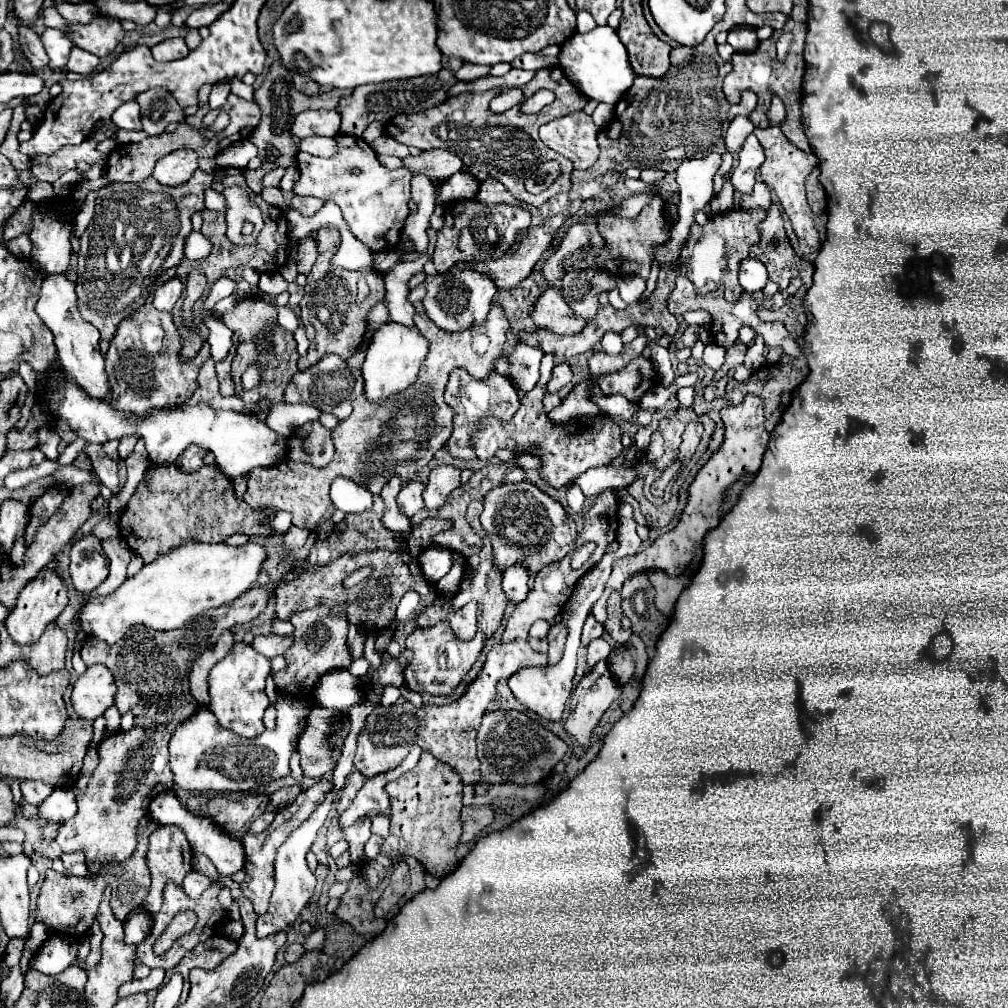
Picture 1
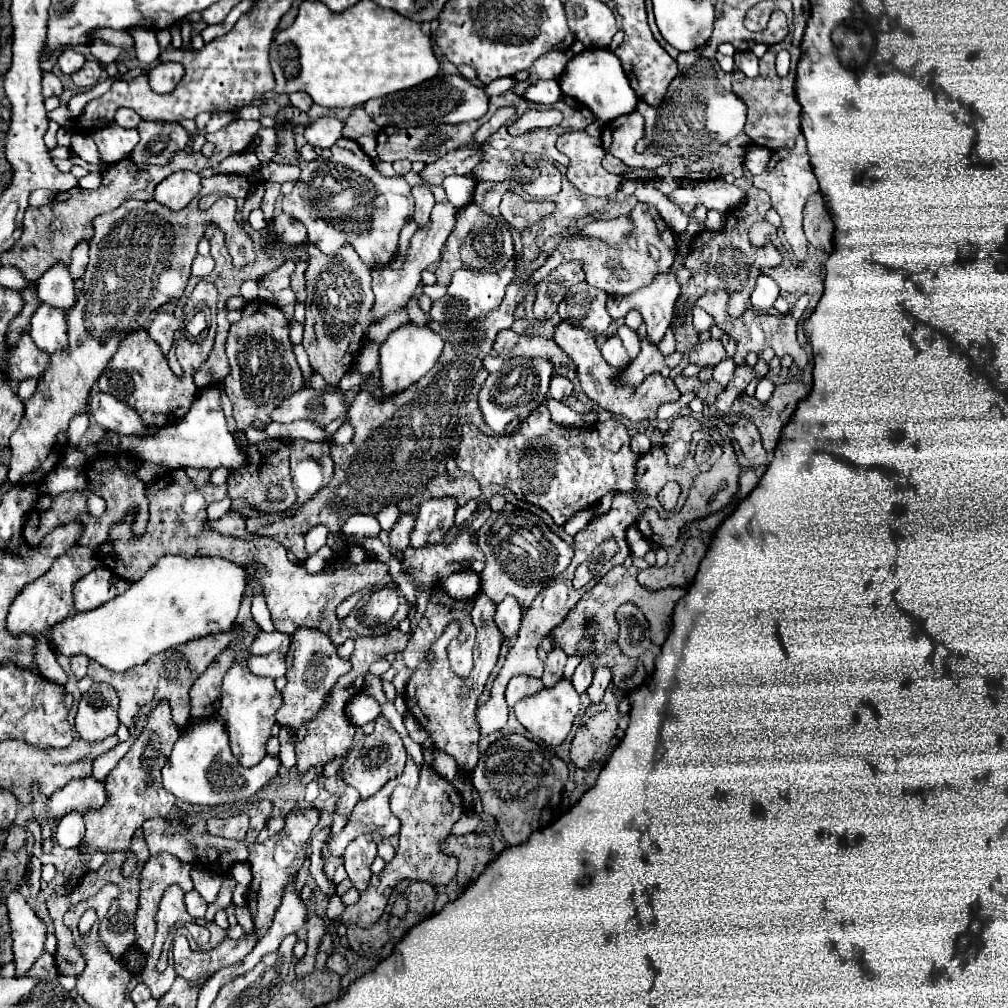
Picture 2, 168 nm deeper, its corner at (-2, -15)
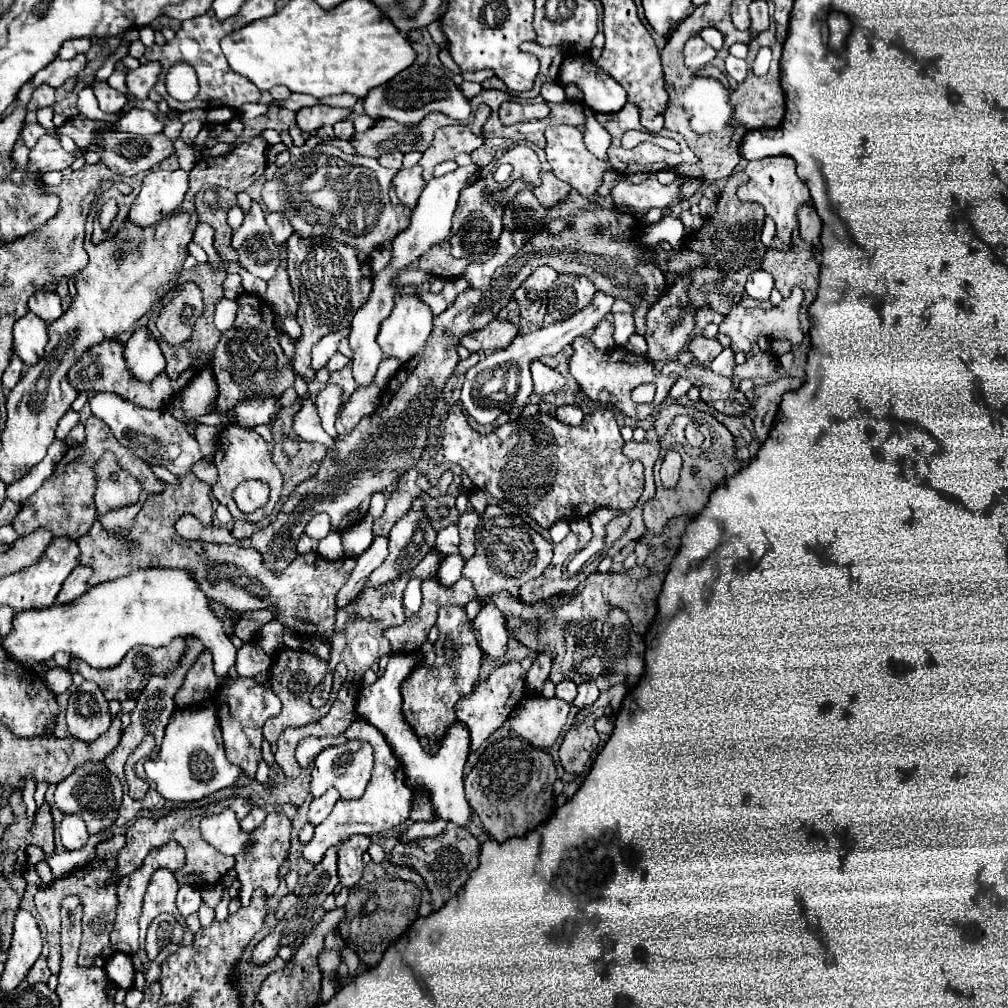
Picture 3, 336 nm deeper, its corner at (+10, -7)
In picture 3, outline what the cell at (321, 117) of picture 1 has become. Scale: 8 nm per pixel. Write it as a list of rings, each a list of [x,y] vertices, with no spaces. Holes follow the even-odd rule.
[[[311,106],[311,108],[301,108],[297,112],[297,126],[309,134],[325,124],[335,124],[339,120],[345,120],[351,110],[347,108],[331,108],[331,106]]]

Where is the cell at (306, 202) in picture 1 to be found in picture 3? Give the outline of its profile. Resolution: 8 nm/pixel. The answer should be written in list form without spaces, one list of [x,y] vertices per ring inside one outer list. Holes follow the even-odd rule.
[[[279,212],[267,214],[267,224],[271,228],[271,236],[273,236],[273,240],[275,240],[277,246],[285,244],[289,240],[289,236],[293,234],[293,226],[289,224],[287,216],[281,216]]]

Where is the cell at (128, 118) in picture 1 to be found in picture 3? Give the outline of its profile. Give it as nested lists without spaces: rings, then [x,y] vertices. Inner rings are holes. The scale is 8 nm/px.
[[[93,82],[93,88],[95,88],[95,96],[99,100],[99,108],[103,112],[119,112],[125,108],[127,98],[121,92],[109,88],[107,82]]]

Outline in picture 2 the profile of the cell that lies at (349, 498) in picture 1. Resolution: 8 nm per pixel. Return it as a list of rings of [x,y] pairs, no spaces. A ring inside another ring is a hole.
[[[351,516],[343,526],[343,534],[355,540],[377,538],[379,532],[381,532],[381,526],[377,524],[375,516]]]

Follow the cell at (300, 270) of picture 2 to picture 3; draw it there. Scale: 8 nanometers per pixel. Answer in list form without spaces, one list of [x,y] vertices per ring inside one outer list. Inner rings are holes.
[[[279,266],[275,276],[269,280],[269,286],[267,286],[267,292],[265,292],[263,300],[279,316],[287,316],[287,314],[297,312],[297,302],[293,298],[293,288],[289,284],[289,276],[287,276],[287,270],[283,266]]]

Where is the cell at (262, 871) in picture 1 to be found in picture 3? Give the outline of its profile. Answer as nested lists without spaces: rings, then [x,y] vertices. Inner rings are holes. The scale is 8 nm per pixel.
[[[227,808],[219,814],[205,816],[201,820],[199,828],[201,828],[203,840],[213,844],[219,852],[235,856],[235,860],[237,860],[235,872],[241,882],[241,890],[239,890],[241,906],[249,906],[251,896],[257,888],[265,890],[269,898],[275,894],[275,890],[279,886],[279,866],[285,862],[285,858],[289,854],[289,846],[291,846],[291,820],[283,812],[269,812],[265,822],[257,830],[243,832],[237,822],[235,812]]]

